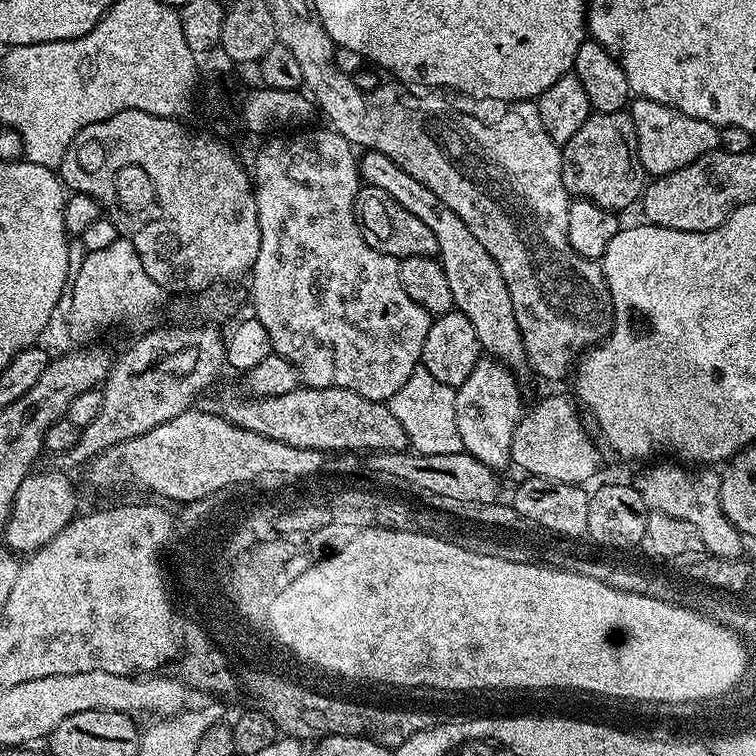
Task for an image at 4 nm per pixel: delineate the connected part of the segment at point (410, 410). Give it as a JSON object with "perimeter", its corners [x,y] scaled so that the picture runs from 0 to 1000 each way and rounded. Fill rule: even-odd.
{"perimeter":[[[557,481],[511,532],[521,553],[537,569],[546,597],[558,601],[598,601],[612,597],[603,563],[602,521],[602,515],[579,505]]]}

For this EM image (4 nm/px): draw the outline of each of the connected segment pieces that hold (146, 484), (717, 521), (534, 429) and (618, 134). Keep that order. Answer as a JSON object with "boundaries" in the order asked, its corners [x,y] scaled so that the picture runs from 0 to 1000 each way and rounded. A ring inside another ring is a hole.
{"boundaries":[[[[250,542],[204,563],[183,579],[172,579],[160,587],[146,590],[135,602],[126,604],[115,615],[116,635],[127,646],[151,646],[172,639],[190,651],[202,651],[213,663],[234,661],[238,667],[254,669],[259,661],[270,660],[280,652],[295,652],[313,643],[328,643],[348,630],[376,630],[370,632],[396,632],[402,624],[423,615],[423,602],[414,593],[396,593],[352,579],[340,571],[316,566],[298,556],[295,549],[280,545]]],[[[899,611],[868,614],[857,619],[839,643],[849,664],[864,677],[886,680],[886,685],[902,685],[913,690],[929,706],[929,717],[935,734],[952,735],[955,739],[975,739],[987,718],[985,710],[960,685],[952,663],[952,624],[942,616],[906,616]]],[[[725,524],[692,546],[679,571],[676,612],[684,614],[698,630],[772,643],[776,635],[787,632],[794,619],[795,594],[787,581],[778,578],[767,557],[763,530],[751,524]]],[[[784,148],[743,196],[743,241],[753,261],[779,265],[816,283],[851,261],[854,229],[844,209],[841,173],[835,152],[824,148]]]]}

